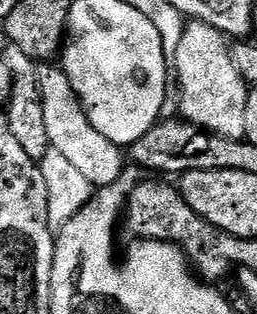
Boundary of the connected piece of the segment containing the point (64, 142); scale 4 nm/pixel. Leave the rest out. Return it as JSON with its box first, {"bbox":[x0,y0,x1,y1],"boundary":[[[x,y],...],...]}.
{"bbox":[37,65,127,189],"boundary":[[[41,65],[37,68],[37,77],[41,80],[41,108],[43,122],[47,125],[47,137],[50,148],[59,150],[71,164],[75,165],[94,188],[100,189],[112,183],[122,182],[127,164],[127,155],[118,144],[107,141],[95,125],[91,125],[81,108],[75,89],[67,73],[57,65]]]}

